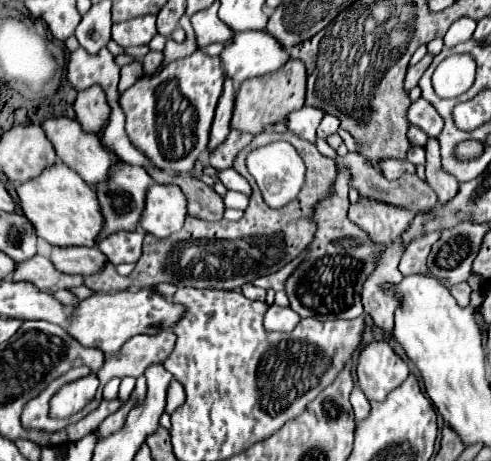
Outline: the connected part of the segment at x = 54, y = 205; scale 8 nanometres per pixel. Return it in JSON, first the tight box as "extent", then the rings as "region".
{"extent":[17,165,103,247],"region":[[[51,165],[37,181],[27,181],[17,187],[21,207],[27,219],[35,225],[37,235],[53,247],[95,247],[103,231],[103,213],[95,191],[67,165]]]}

